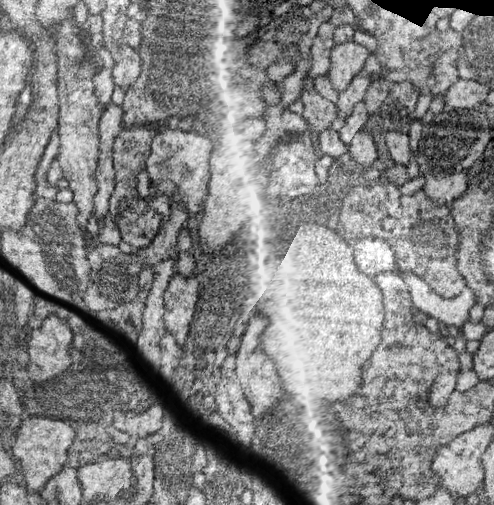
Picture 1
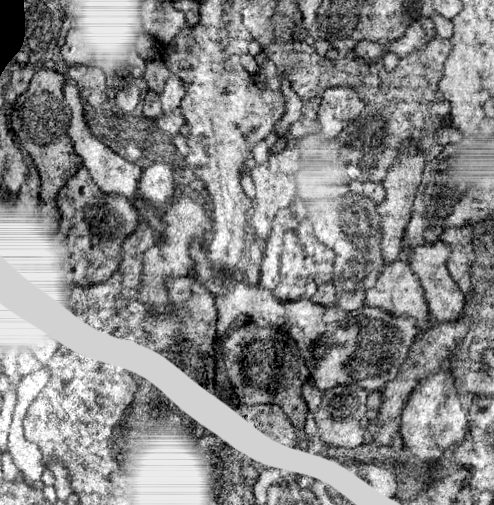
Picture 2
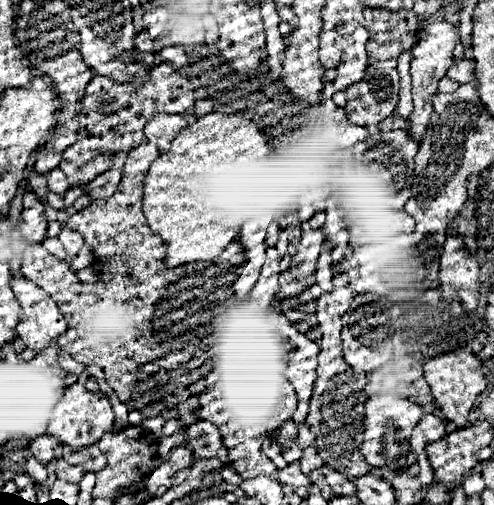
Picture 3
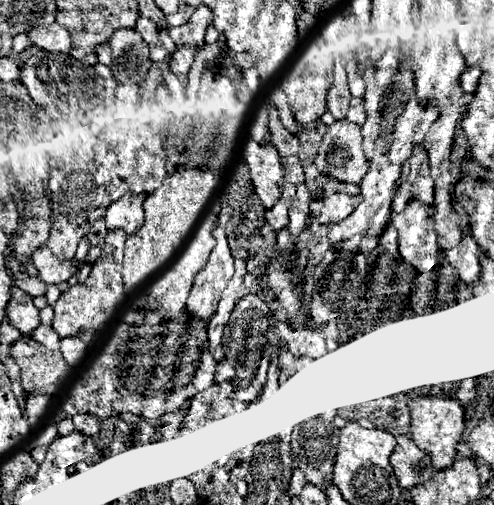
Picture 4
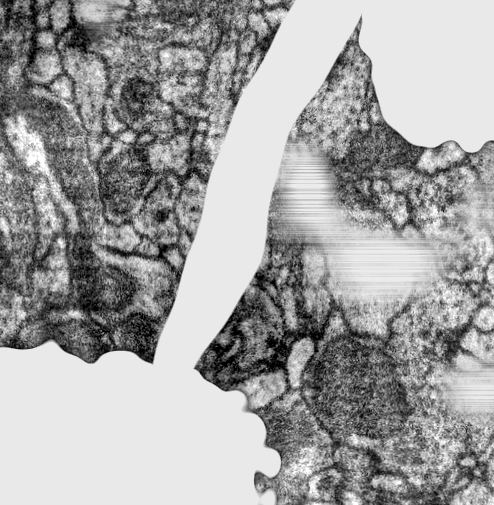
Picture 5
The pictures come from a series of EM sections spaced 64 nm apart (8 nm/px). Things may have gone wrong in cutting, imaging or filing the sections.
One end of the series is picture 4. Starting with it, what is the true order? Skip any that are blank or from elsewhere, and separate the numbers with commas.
4, 1, 3, 5, 2

